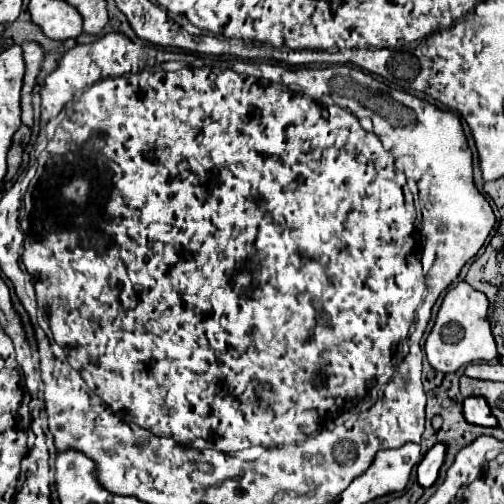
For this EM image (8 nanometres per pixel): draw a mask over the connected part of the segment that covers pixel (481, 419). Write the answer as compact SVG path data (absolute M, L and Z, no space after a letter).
M468 397L464 401L464 417L472 425L482 425L482 427L496 427L498 421L490 411L490 405L482 397Z

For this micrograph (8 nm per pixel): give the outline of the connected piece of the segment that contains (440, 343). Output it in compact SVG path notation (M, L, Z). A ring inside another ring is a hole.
M466 281L454 285L438 311L436 323L424 343L428 363L442 373L454 373L474 361L490 361L496 357L496 339L488 321L488 297Z

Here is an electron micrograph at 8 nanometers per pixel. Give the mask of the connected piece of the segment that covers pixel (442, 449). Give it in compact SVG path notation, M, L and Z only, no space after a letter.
M438 443L434 445L420 461L418 465L418 483L422 487L430 487L436 483L438 479L438 473L440 473L440 467L444 465L444 459L446 459L446 443Z

